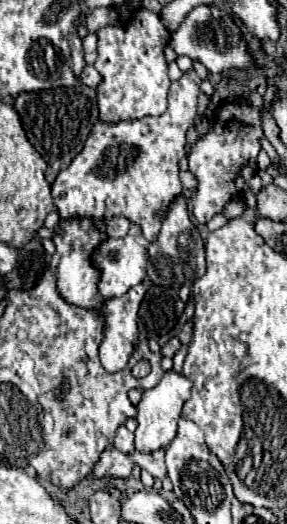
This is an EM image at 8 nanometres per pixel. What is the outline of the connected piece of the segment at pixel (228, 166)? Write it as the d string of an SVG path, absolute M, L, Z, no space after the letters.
M240 102L236 106L226 104L220 110L220 118L214 122L210 132L194 144L192 154L188 156L188 164L190 172L198 180L198 188L192 198L194 216L198 222L208 222L214 214L222 212L232 198L240 196L246 190L246 182L254 176L260 138L264 136L260 124L260 112L254 110L248 102Z

